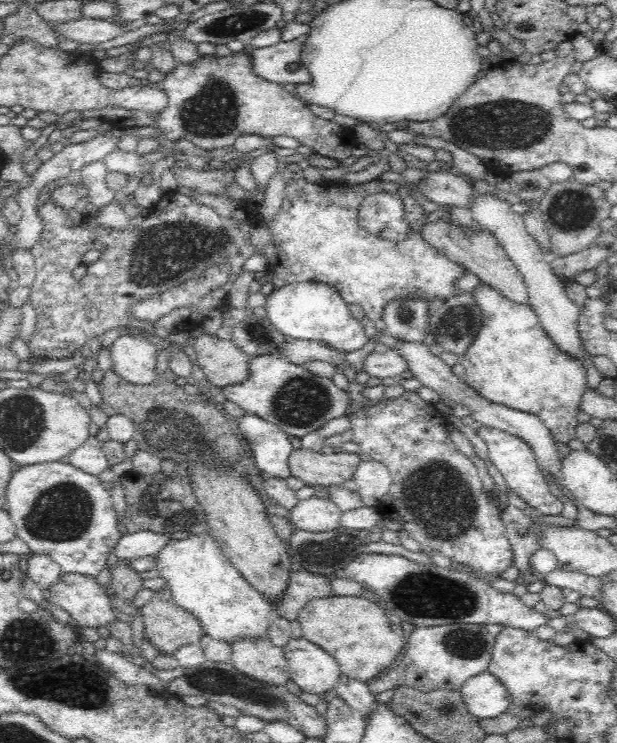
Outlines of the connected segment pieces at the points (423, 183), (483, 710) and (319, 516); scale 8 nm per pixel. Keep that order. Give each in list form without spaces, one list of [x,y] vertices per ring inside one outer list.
[[[441,168],[426,172],[426,176],[416,185],[418,192],[437,205],[452,205],[469,208],[471,206],[473,186],[461,175],[450,173]]]
[[[488,671],[469,679],[460,694],[468,712],[482,720],[500,716],[511,701],[508,690]]]
[[[311,497],[291,508],[289,520],[296,531],[320,534],[340,527],[341,512],[327,497]]]

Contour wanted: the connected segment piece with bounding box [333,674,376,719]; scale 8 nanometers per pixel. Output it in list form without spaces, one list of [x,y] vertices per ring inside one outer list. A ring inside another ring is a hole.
[[[340,674],[333,690],[354,710],[357,710],[364,719],[368,719],[376,701],[375,696],[368,689],[368,683],[362,683],[345,674]]]

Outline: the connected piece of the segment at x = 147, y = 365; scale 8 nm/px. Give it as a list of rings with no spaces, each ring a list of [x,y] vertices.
[[[122,335],[108,345],[113,366],[110,370],[126,383],[146,386],[157,377],[156,362],[160,354],[144,337]]]

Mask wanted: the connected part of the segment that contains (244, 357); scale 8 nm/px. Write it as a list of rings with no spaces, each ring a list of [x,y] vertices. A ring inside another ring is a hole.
[[[197,329],[192,333],[196,333],[192,347],[196,363],[208,378],[209,385],[228,387],[228,384],[248,378],[251,357],[238,348],[233,340],[220,339]]]

